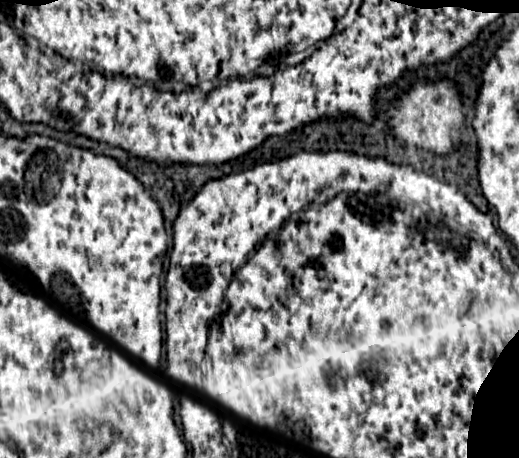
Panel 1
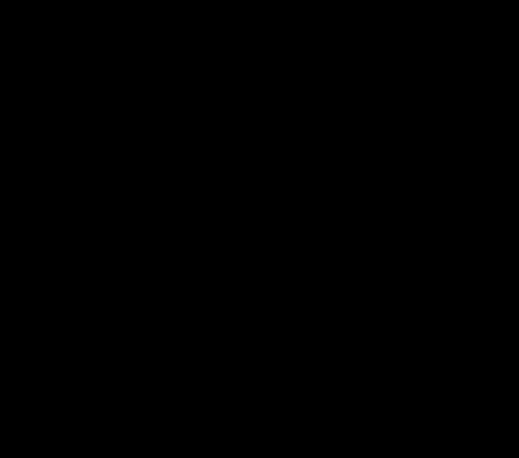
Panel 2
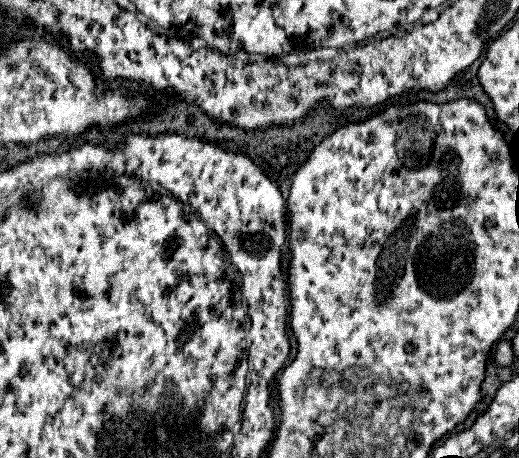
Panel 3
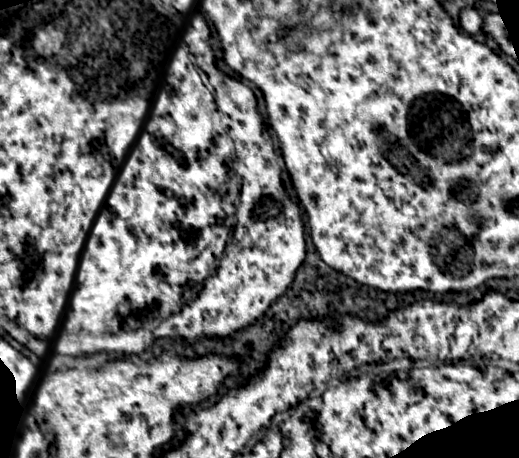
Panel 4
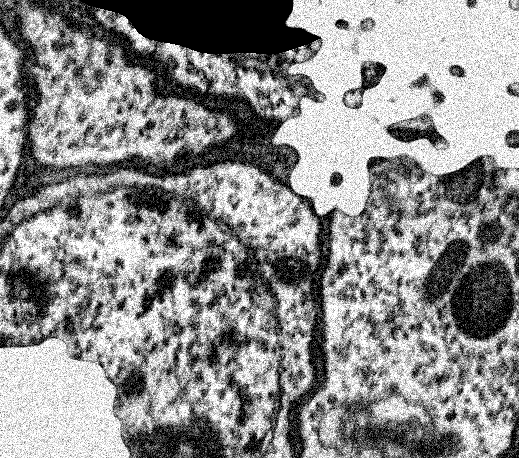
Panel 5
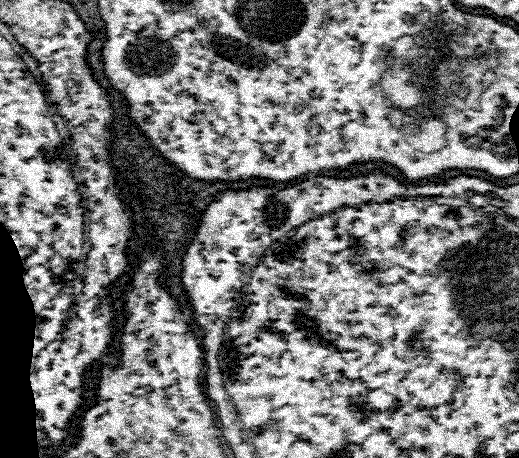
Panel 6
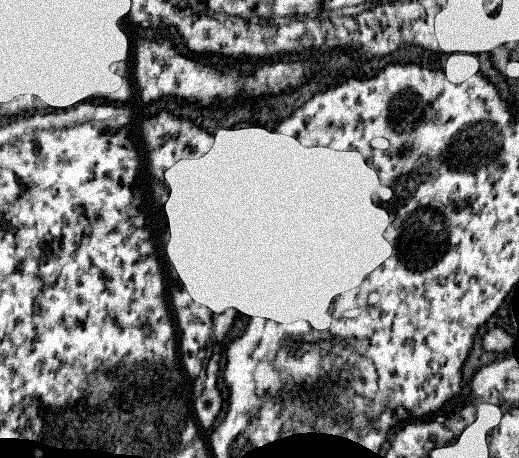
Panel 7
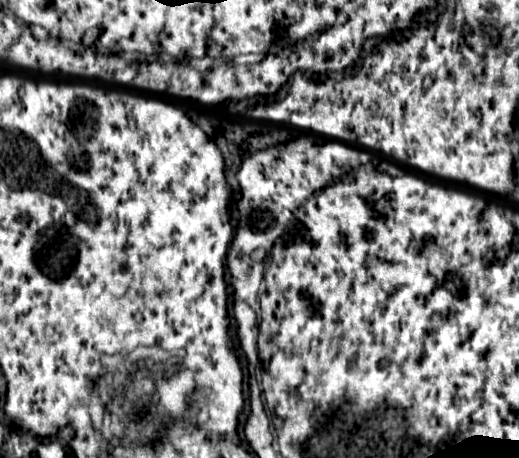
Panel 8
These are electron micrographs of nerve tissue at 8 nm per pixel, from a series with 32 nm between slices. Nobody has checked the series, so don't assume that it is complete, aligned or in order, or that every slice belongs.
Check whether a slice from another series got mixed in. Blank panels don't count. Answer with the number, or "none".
none

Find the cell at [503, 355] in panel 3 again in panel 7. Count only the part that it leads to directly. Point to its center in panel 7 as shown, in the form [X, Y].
[496, 339]

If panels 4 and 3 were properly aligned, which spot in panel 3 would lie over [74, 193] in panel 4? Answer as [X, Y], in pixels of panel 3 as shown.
[63, 336]

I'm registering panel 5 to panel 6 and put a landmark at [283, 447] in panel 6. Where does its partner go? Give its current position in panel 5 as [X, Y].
[53, 234]

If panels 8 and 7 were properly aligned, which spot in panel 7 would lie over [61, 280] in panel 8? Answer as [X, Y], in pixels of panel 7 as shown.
[414, 267]

